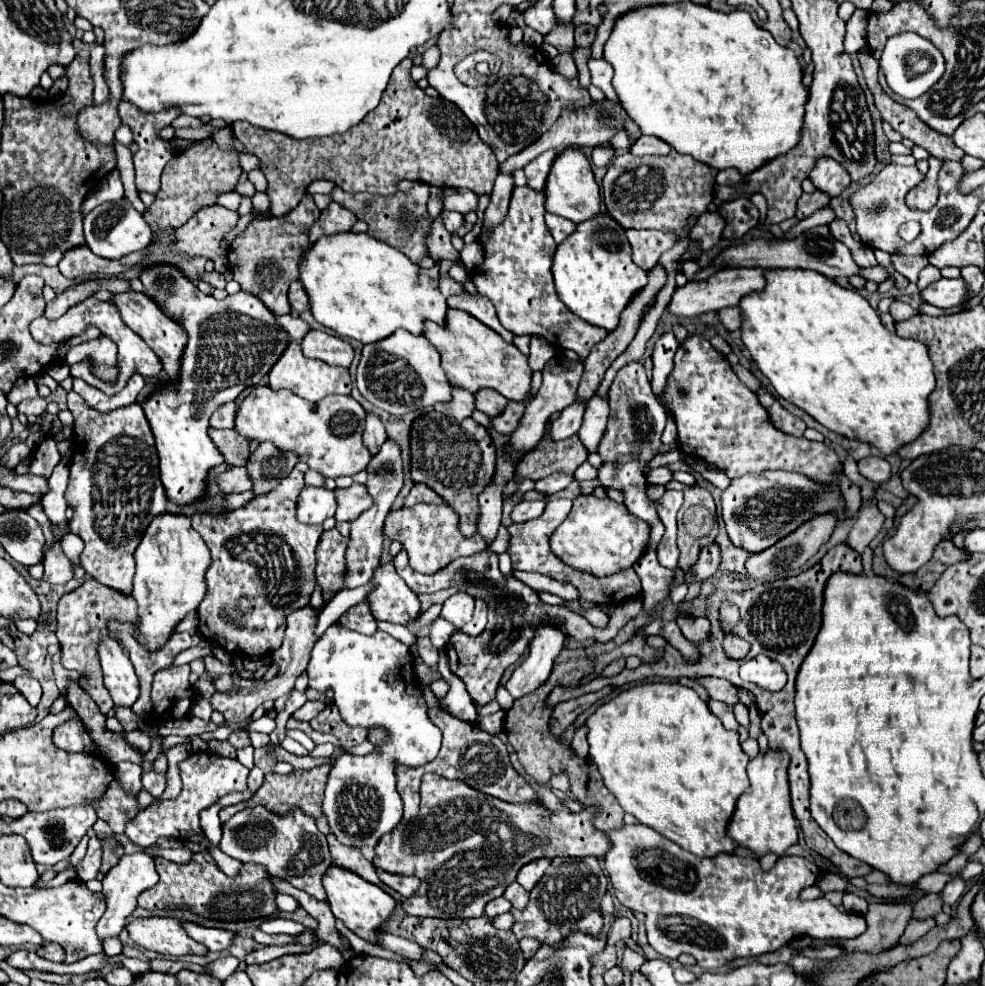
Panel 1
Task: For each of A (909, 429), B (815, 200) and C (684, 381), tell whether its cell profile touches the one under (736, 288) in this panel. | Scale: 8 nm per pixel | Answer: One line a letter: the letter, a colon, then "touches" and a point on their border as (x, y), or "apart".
A: touches (754, 290)
B: apart
C: apart

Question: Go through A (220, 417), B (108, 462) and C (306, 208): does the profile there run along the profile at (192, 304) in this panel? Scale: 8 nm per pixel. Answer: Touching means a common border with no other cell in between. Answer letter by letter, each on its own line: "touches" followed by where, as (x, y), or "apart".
A: touches (215, 410)
B: touches (155, 449)
C: touches (261, 301)

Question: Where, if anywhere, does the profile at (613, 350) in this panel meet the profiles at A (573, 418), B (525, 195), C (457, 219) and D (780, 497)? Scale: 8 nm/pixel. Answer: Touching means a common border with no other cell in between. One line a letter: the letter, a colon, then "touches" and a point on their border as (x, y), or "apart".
A: touches (580, 400)
B: touches (593, 346)
C: apart
D: apart

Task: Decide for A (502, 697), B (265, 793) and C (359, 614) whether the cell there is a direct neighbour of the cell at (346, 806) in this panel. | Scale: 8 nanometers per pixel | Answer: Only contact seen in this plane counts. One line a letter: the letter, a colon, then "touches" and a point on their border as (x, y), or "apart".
A: apart
B: touches (322, 799)
C: touches (356, 630)

